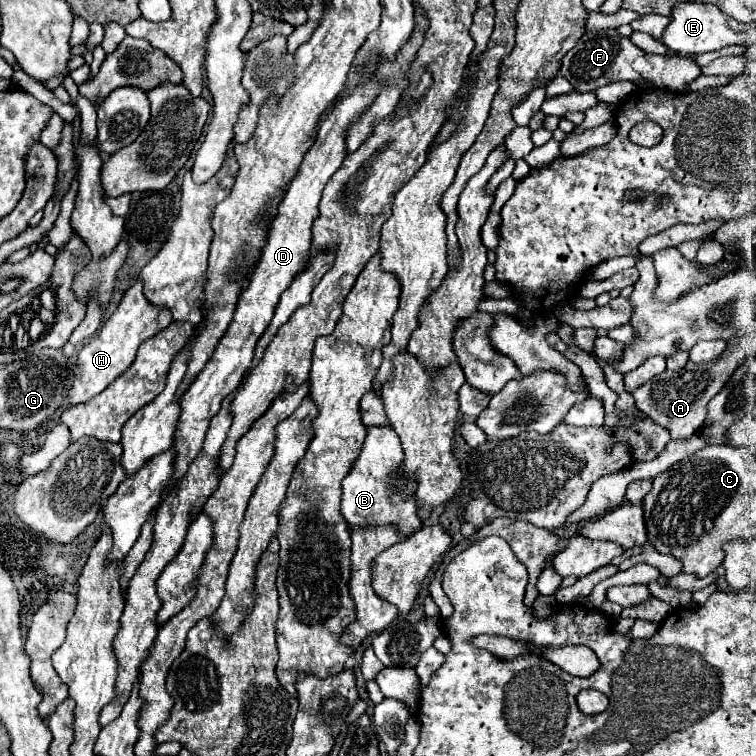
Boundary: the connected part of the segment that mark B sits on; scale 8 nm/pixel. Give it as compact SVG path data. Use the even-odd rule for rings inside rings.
M369 427L365 445L353 463L349 475L343 479L343 495L341 495L341 513L349 525L353 527L383 527L383 525L395 525L399 533L405 537L411 537L415 531L419 531L421 521L415 515L415 501L407 499L399 505L389 503L391 493L391 477L397 473L399 463L403 459L403 449L399 445L399 437L395 437L395 431L391 427Z

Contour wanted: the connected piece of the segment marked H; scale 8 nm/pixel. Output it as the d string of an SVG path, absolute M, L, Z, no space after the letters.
M137 279L133 283L133 287L129 287L125 291L115 313L99 329L99 335L95 333L89 339L89 343L79 351L77 369L73 371L73 385L69 389L71 405L85 403L91 397L99 395L115 377L119 377L133 363L135 353L145 339L153 337L155 333L159 333L161 329L165 329L173 323L171 311L167 307L161 307L161 305L151 305L145 299L145 295L141 293L141 285L143 285L143 281Z

